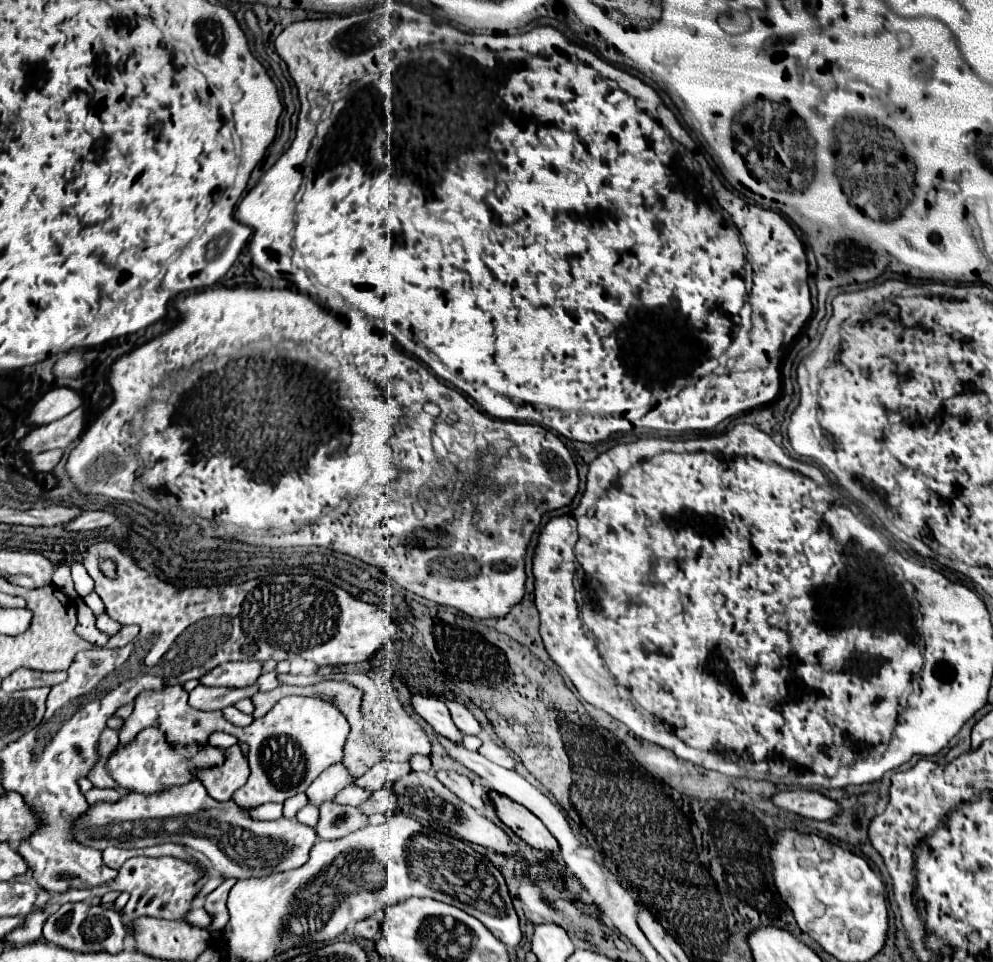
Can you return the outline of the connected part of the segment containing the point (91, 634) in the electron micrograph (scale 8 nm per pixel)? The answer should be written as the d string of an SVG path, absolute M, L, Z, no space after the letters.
M79 600L76 609L77 618L79 618L79 622L77 622L75 627L76 633L79 634L81 638L85 638L87 642L91 642L91 644L105 646L105 642L107 642L109 638L107 638L105 632L101 632L101 630L95 626L95 616L93 616L91 608L89 608L83 600Z

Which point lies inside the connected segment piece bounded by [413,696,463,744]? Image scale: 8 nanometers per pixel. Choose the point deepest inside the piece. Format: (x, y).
(434, 711)

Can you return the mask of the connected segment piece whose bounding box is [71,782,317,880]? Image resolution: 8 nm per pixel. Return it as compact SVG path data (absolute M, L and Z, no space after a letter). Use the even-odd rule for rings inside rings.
M189 782L185 786L171 788L161 794L141 796L141 794L123 794L117 802L97 802L75 820L75 838L83 846L103 850L109 846L117 848L147 848L157 844L183 844L207 856L213 868L223 878L255 878L265 876L269 870L293 870L303 866L309 860L309 850L315 844L315 830L297 822L297 820L255 820L233 802L213 800L201 782ZM269 840L277 840L285 846L285 852L273 864L273 854L269 850Z

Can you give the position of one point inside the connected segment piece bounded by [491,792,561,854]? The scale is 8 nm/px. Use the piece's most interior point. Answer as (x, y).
(527, 826)

